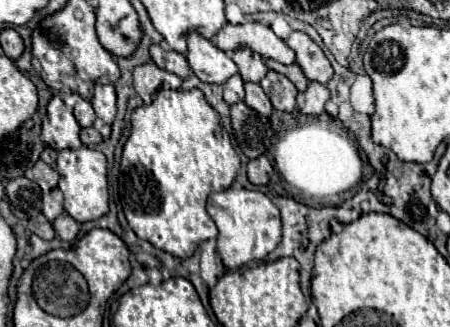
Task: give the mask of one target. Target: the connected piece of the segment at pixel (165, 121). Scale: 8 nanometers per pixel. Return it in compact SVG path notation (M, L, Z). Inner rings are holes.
M163 89L151 105L141 105L131 115L131 133L123 145L119 167L119 195L123 213L137 237L149 241L179 259L193 255L201 241L217 237L217 225L205 209L211 191L229 189L239 173L239 155L231 145L229 133L221 127L219 113L211 107L201 89Z

